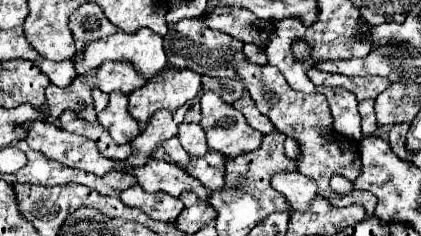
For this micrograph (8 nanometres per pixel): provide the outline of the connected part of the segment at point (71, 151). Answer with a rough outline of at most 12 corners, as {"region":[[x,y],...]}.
{"region":[[26,122],[26,142],[50,160],[102,176],[122,164],[52,122]]}

